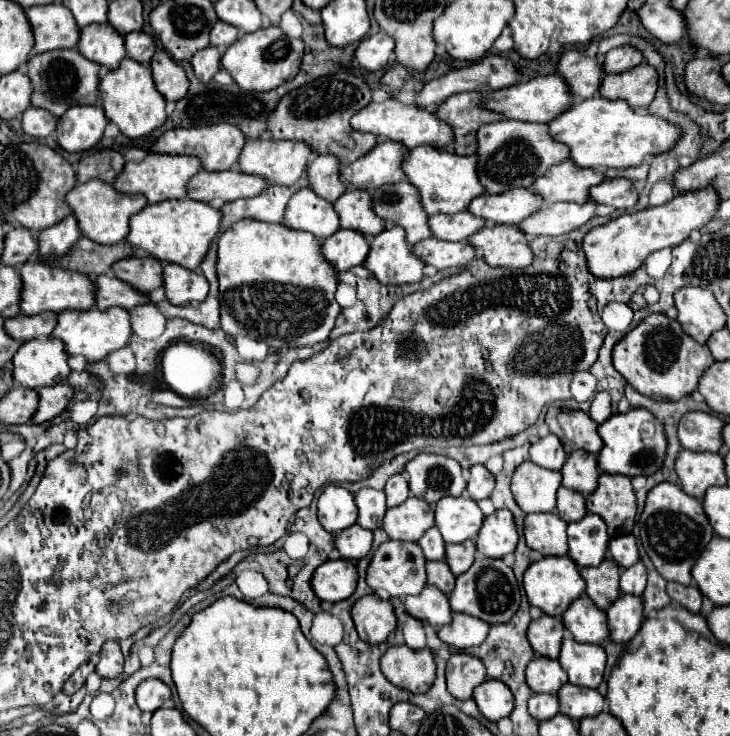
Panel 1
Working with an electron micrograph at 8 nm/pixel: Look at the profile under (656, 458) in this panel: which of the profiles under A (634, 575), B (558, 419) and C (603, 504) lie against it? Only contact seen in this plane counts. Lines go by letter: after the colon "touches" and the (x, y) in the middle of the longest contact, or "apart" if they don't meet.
A: apart
B: touches (600, 438)
C: touches (618, 474)

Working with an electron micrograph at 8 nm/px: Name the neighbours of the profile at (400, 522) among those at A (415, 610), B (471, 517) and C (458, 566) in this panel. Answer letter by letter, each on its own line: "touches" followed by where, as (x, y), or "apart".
A: apart
B: touches (433, 514)
C: apart

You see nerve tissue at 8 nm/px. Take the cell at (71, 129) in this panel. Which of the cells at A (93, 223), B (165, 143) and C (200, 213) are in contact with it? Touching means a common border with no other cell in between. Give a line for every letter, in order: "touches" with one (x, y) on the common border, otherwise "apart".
A: apart
B: apart
C: apart

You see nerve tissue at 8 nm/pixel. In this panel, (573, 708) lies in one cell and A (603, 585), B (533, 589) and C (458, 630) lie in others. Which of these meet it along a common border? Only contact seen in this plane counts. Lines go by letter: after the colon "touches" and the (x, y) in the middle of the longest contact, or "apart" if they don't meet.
A: apart
B: apart
C: apart

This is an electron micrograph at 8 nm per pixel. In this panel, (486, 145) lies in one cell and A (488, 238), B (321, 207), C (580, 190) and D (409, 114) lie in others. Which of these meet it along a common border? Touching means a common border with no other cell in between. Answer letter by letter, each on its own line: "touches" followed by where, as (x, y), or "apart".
A: apart
B: apart
C: touches (548, 169)
D: apart

